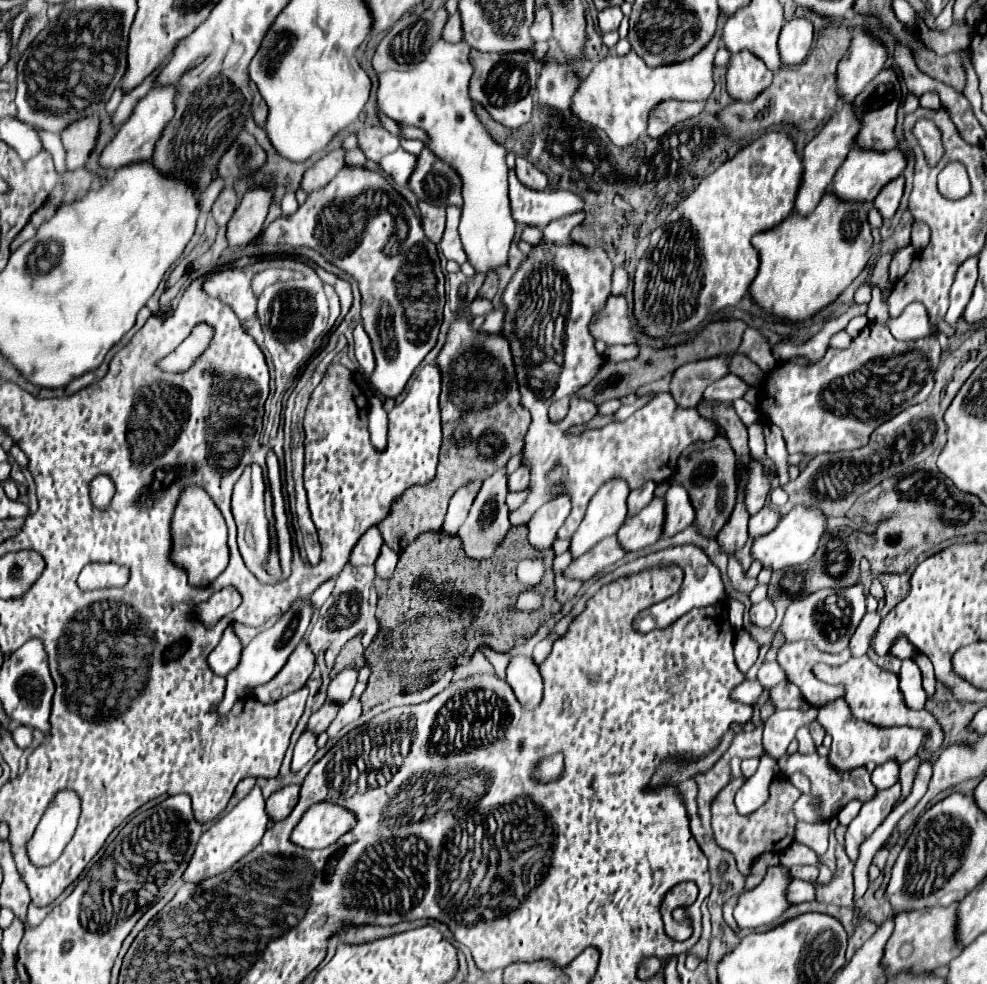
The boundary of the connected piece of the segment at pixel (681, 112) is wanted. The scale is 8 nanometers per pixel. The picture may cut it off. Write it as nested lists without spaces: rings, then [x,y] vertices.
[[[662,101],[652,113],[648,121],[648,135],[652,139],[662,137],[668,129],[672,129],[676,123],[686,121],[690,117],[700,115],[704,109],[704,103],[684,103],[684,101]]]

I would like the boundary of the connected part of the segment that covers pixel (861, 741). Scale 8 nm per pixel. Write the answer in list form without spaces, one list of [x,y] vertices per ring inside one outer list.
[[[836,699],[824,707],[818,709],[818,723],[826,729],[826,733],[832,735],[832,744],[828,754],[829,763],[838,771],[850,771],[856,767],[864,767],[866,763],[874,761],[876,765],[882,765],[890,759],[904,763],[906,759],[914,757],[924,731],[914,727],[876,727],[866,721],[858,721],[852,717],[848,705],[844,699]]]

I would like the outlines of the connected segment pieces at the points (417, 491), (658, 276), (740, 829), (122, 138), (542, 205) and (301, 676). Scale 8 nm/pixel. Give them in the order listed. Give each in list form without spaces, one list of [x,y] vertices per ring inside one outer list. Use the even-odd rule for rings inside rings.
[[[466,309],[456,311],[456,317],[450,325],[446,343],[442,351],[436,357],[436,365],[440,367],[442,377],[442,391],[440,391],[440,419],[442,419],[442,447],[440,447],[440,463],[436,477],[420,487],[408,489],[404,497],[396,499],[392,505],[392,511],[384,521],[378,523],[378,529],[382,533],[382,539],[388,547],[394,551],[402,551],[406,545],[410,545],[416,535],[426,531],[440,531],[444,523],[444,515],[448,509],[448,501],[454,495],[458,487],[462,487],[468,481],[474,479],[486,479],[494,471],[502,469],[510,457],[522,451],[524,447],[524,435],[530,425],[528,409],[520,403],[520,389],[518,379],[514,371],[512,351],[508,345],[508,339],[504,339],[502,333],[488,335],[482,331],[472,329],[472,317],[466,313]]]
[[[780,131],[766,133],[744,145],[712,175],[704,177],[700,185],[668,215],[666,223],[650,235],[650,247],[636,269],[634,315],[644,333],[650,337],[664,337],[680,331],[694,331],[706,315],[712,315],[722,307],[736,305],[754,281],[760,265],[758,251],[752,247],[750,239],[756,233],[778,225],[792,213],[800,181],[802,159],[796,153],[792,137]]]
[[[776,775],[776,779],[772,779],[772,787],[770,787],[770,797],[768,801],[754,811],[752,815],[738,815],[736,805],[734,805],[734,795],[738,791],[738,787],[744,785],[744,777],[740,779],[732,779],[714,799],[712,803],[712,827],[714,827],[714,837],[716,843],[730,851],[736,859],[736,867],[738,871],[748,877],[750,869],[754,865],[754,861],[762,855],[762,853],[770,853],[770,851],[780,851],[784,845],[786,837],[794,837],[794,829],[796,829],[796,815],[794,815],[794,803],[798,801],[798,797],[802,795],[788,779],[780,779],[782,775]]]
[[[154,85],[148,91],[148,95],[136,103],[130,119],[122,125],[118,135],[108,143],[108,147],[104,149],[104,153],[100,157],[100,165],[106,169],[120,169],[120,167],[136,163],[136,161],[152,159],[156,139],[160,139],[160,131],[164,131],[164,127],[168,125],[168,119],[172,119],[174,111],[176,111],[174,97],[176,97],[174,85],[166,85],[166,87]]]
[[[510,171],[510,209],[512,219],[520,225],[534,225],[544,229],[550,221],[572,215],[584,209],[580,195],[564,189],[534,191],[524,187],[514,171]]]
[[[302,641],[288,657],[288,663],[280,669],[280,675],[276,675],[276,679],[272,679],[260,687],[254,687],[254,695],[262,703],[278,701],[278,699],[302,689],[306,685],[312,669],[314,669],[314,655],[312,655],[310,647]]]

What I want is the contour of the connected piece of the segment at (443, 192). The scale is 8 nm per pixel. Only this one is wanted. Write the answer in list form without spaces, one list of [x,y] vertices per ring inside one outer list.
[[[422,149],[418,155],[416,171],[408,179],[408,187],[420,201],[462,207],[460,177],[450,165],[436,159],[430,149]]]

